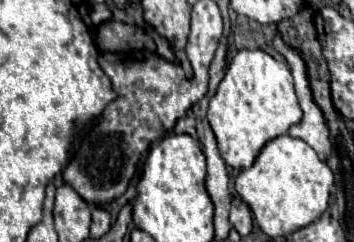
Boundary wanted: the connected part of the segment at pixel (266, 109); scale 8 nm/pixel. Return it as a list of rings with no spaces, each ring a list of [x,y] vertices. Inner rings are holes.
[[[239,50],[229,62],[217,94],[209,102],[207,120],[217,136],[221,158],[239,170],[251,168],[261,148],[287,134],[303,118],[293,76],[286,62],[279,62],[263,50]]]

